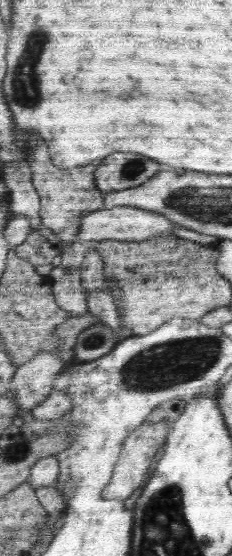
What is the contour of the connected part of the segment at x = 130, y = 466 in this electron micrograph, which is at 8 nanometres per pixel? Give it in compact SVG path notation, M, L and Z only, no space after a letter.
M162 420L156 423L147 423L145 421L140 424L127 438L123 444L119 460L115 464L111 480L107 488L101 494L103 499L107 500L125 500L133 494L133 490L141 486L141 482L145 480L147 472L149 472L149 466L155 458L155 454L165 446L167 437L169 434L169 422L167 420Z

